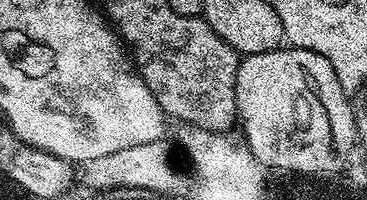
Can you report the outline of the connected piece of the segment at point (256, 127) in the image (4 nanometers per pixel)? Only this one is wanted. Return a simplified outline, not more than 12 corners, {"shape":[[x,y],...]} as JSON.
{"shape":[[292,47],[240,58],[235,103],[244,144],[270,170],[321,175],[293,153],[309,71],[335,71]]}

